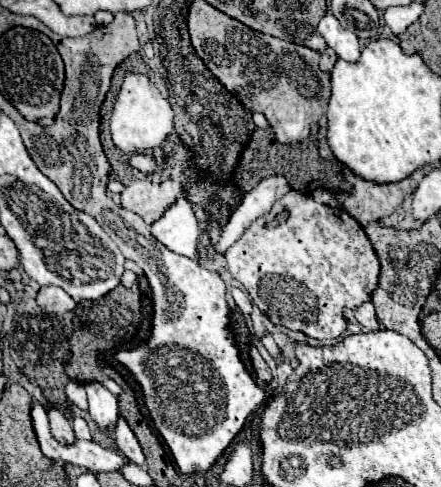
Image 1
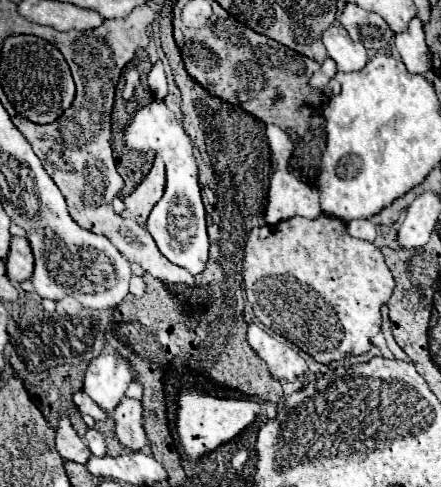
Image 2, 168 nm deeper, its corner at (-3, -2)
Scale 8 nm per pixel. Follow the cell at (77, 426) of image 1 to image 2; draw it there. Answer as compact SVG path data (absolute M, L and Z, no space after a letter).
M88 428L88 432L86 432L86 444L88 444L88 448L90 448L90 452L94 456L104 456L106 454L104 438L102 438L102 434L96 428Z

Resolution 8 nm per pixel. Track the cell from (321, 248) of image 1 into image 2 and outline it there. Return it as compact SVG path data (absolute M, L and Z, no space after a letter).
M322 214L318 220L294 216L276 226L254 228L244 250L244 290L256 318L274 334L284 336L294 346L310 354L320 364L340 362L370 350L372 336L382 330L380 308L392 296L394 278L382 252L366 242L348 236L344 222Z

